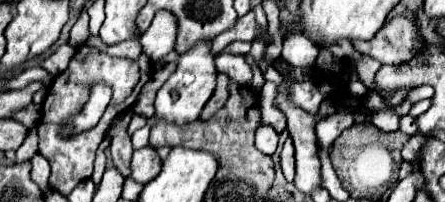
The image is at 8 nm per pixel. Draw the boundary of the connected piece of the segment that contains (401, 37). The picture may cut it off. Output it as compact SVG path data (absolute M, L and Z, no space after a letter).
M407 18L387 22L373 40L355 40L353 46L363 54L373 56L381 64L399 64L411 60L421 50L421 42L417 42L417 26Z

